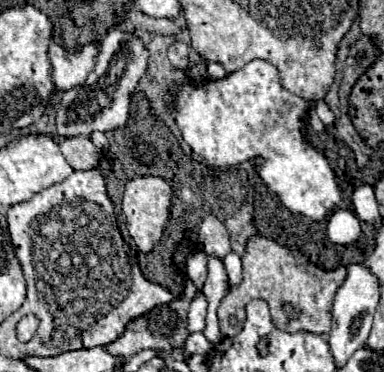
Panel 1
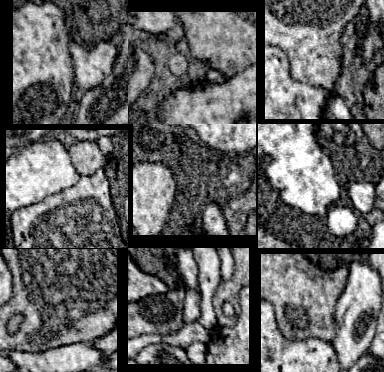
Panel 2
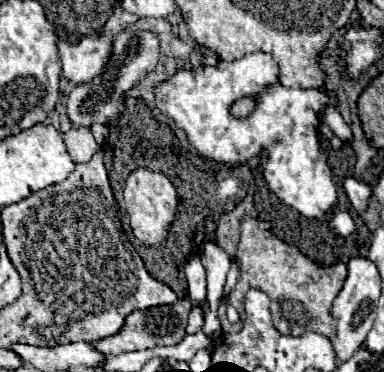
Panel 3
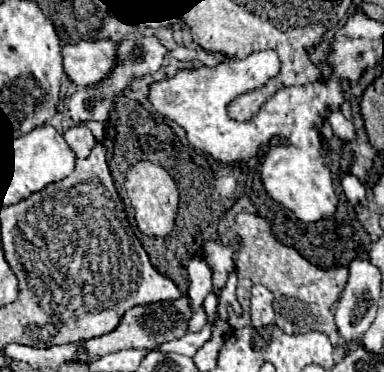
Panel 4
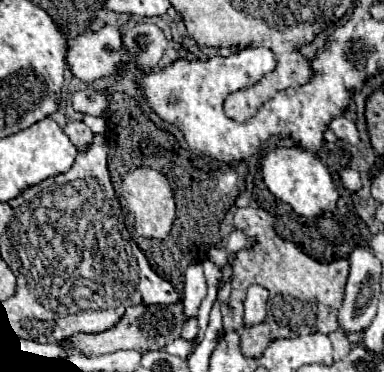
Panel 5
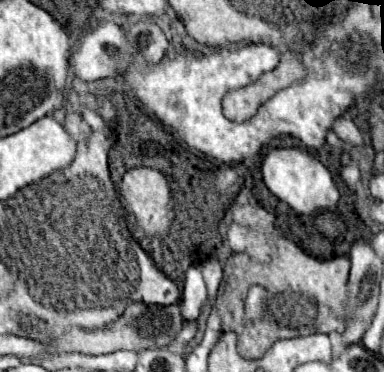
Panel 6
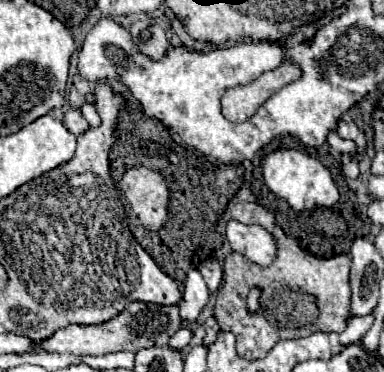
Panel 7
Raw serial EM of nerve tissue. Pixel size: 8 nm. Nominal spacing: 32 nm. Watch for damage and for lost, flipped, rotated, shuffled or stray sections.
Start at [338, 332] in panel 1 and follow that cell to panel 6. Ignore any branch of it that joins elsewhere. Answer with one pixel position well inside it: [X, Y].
[366, 266]

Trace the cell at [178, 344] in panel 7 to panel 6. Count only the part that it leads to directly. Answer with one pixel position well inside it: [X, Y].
[185, 336]

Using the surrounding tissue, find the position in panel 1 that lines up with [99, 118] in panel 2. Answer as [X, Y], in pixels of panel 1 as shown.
[83, 116]

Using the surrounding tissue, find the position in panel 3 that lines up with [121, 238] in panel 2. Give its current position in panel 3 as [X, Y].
[120, 229]

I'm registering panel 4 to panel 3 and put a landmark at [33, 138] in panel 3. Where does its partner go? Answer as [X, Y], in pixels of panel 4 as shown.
[32, 143]

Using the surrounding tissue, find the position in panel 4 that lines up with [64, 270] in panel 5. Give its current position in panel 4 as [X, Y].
[65, 271]

